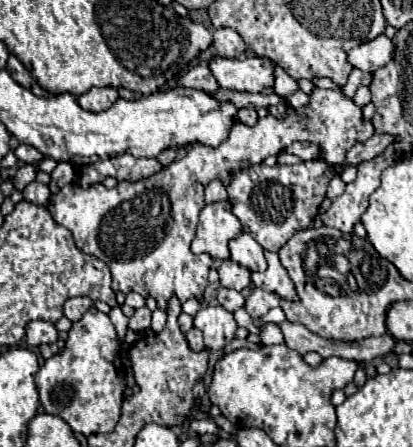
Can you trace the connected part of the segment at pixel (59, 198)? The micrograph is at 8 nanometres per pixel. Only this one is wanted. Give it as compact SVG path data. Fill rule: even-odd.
M314 89L310 105L302 109L290 107L284 119L266 115L264 119L258 119L254 127L236 123L220 147L196 143L180 161L172 161L166 169L144 181L120 181L114 189L106 189L102 183L88 189L66 185L50 199L48 209L52 209L52 219L72 233L74 243L82 253L94 255L108 265L114 291L136 291L142 297L154 297L158 307L166 311L172 295L178 297L180 303L192 297L202 299L208 285L212 257L206 253L194 255L190 243L198 227L198 215L206 205L204 187L210 181L218 179L222 185L228 185L232 173L240 171L240 165L258 165L268 155L278 155L296 141L318 141L318 145L322 145L322 159L330 165L342 165L346 151L372 135L374 127L368 121L362 121L362 109L356 107L352 99L346 99L342 91ZM162 191L172 205L172 223L164 237Z

